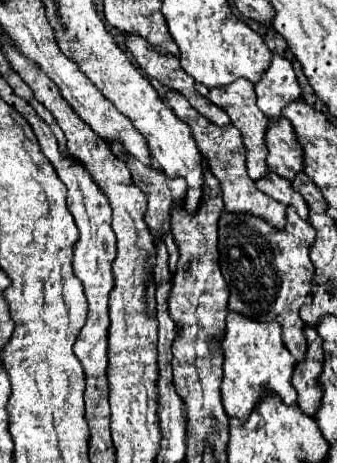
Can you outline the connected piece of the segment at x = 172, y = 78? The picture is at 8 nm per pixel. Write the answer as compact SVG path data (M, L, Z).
M128 35L126 39L128 51L132 53L132 57L136 59L138 67L152 79L158 79L162 85L166 85L172 91L182 93L190 105L208 121L212 121L214 125L228 125L230 117L218 109L216 105L210 105L210 101L206 101L194 87L194 81L190 81L190 77L186 77L186 73L182 73L180 61L178 57L170 57L170 53L162 53L162 49L154 49L152 45L146 43L142 37L134 37Z

